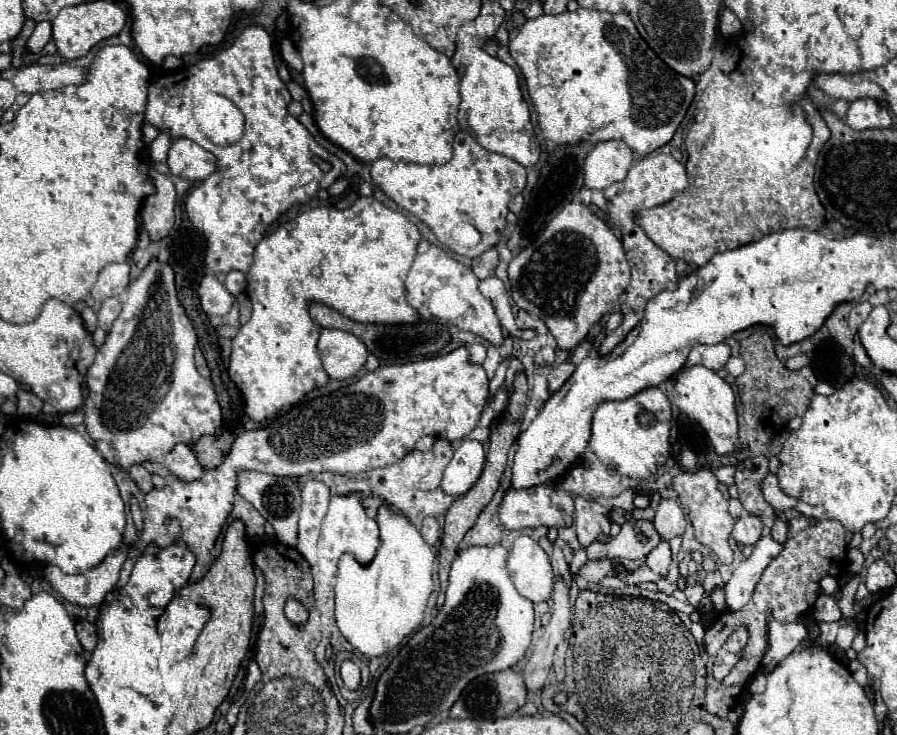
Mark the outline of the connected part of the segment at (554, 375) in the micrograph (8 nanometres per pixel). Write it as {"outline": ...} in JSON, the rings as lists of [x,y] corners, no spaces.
{"outline":[[[562,362],[560,366],[552,368],[552,372],[548,374],[548,390],[550,390],[550,392],[560,390],[560,386],[572,376],[574,368],[576,368],[576,366],[574,366],[572,362]]]}

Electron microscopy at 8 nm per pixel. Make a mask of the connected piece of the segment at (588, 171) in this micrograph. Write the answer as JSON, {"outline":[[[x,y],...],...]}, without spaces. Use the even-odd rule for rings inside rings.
{"outline":[[[622,140],[598,142],[584,160],[584,184],[590,190],[604,190],[626,178],[632,164],[632,150]]]}

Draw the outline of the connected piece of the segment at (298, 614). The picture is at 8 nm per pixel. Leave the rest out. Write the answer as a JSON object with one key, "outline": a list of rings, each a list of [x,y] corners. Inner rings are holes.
{"outline":[[[288,600],[286,604],[286,616],[296,624],[296,626],[302,626],[306,620],[308,620],[308,610],[298,602],[298,600]]]}

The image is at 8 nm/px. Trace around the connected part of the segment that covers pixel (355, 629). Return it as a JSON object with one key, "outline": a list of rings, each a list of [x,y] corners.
{"outline":[[[382,506],[378,510],[380,548],[368,566],[344,554],[336,576],[336,622],[342,636],[366,656],[382,656],[394,650],[404,638],[416,632],[424,618],[428,598],[434,590],[434,550],[424,542],[418,528],[412,526],[400,512]]]}

